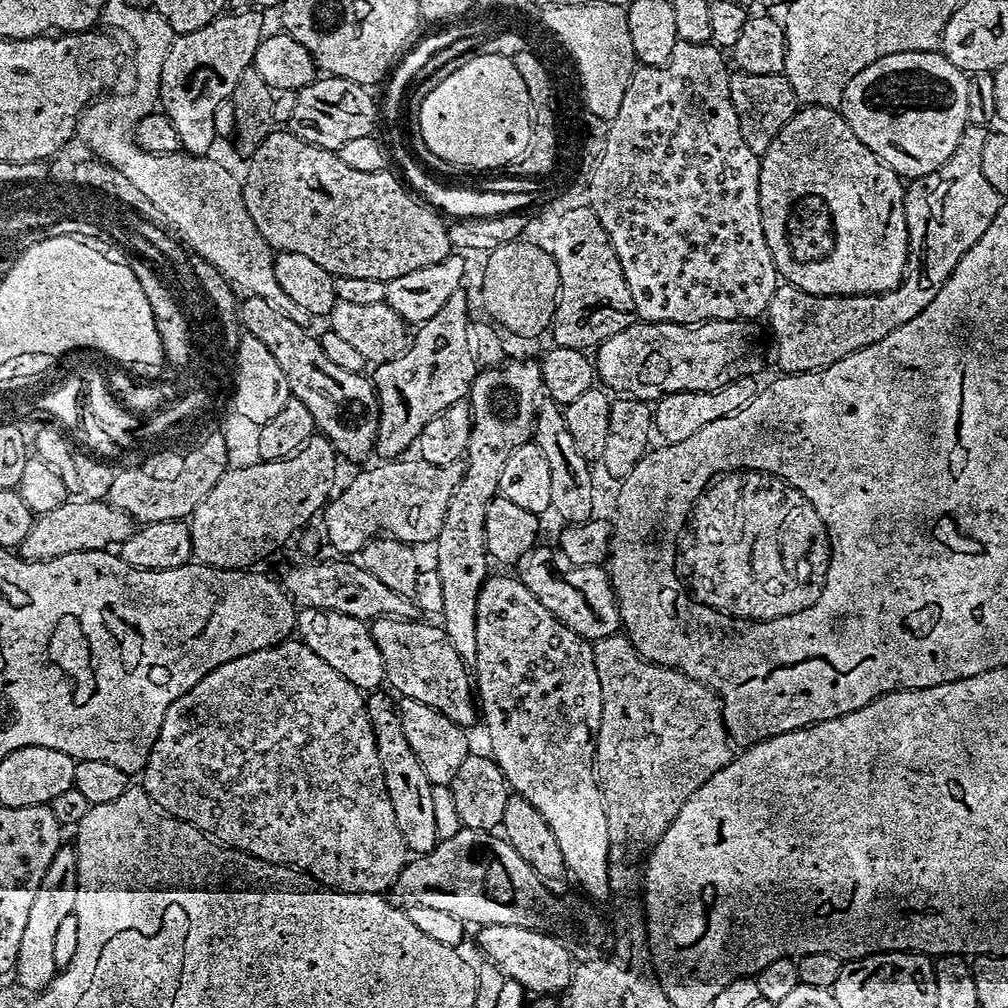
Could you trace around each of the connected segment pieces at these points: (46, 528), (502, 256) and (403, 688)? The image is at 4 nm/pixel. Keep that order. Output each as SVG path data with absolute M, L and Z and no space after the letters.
M76 498L58 506L58 510L39 513L32 521L30 534L22 538L18 554L24 560L49 560L62 558L62 554L103 552L125 544L132 537L133 531L132 517L109 504L107 499Z
M517 238L497 246L487 253L485 260L488 261L484 264L480 296L484 299L485 310L493 316L491 319L505 333L513 332L516 336L547 333L552 317L556 315L556 302L560 294L558 266L551 251L547 247L539 248L536 244L527 244L524 238Z
M382 616L371 621L372 637L374 642L378 642L378 650L382 650L387 683L392 683L401 697L409 696L418 702L426 702L426 706L434 706L455 724L469 726L476 720L469 665L460 657L458 650L454 650L443 627L436 625L435 628L432 624L435 623L423 619L401 620L394 616Z

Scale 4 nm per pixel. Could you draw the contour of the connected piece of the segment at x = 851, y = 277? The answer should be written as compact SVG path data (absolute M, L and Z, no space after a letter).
M804 106L782 126L778 138L760 156L760 209L762 230L766 234L766 246L774 258L777 273L795 288L801 288L815 296L870 296L878 292L893 292L904 279L908 267L908 234L906 214L903 212L905 185L901 177L889 165L881 162L850 130L850 126L834 108Z

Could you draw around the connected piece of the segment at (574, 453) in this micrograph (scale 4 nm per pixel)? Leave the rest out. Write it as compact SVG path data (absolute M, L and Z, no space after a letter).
M545 399L536 410L536 426L534 443L546 454L546 462L550 462L550 498L552 508L560 511L568 522L584 522L592 512L592 472L590 461L574 446L574 438L570 430L566 430L564 413L561 405Z

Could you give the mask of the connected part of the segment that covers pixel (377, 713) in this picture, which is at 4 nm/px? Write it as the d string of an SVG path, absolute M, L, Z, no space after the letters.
M376 690L367 697L366 707L386 790L390 794L390 806L394 806L394 818L398 822L398 828L411 853L428 853L440 840L440 829L434 822L434 785L430 778L426 778L426 770L422 768L418 754L411 749L410 742L407 741L397 701L392 701L384 690Z

